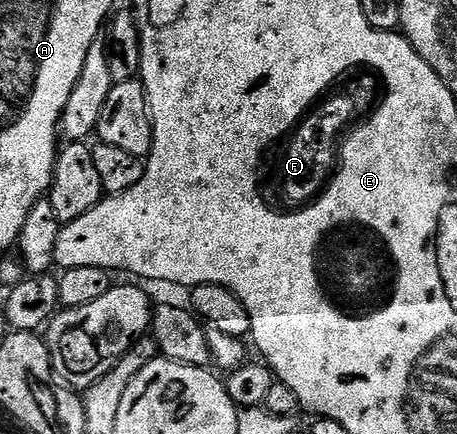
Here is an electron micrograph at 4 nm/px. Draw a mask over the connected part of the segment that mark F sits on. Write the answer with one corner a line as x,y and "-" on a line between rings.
356,65
323,84
322,96
314,99
302,116
293,119
278,139
267,139
261,145
254,171
260,209
285,219
317,209
338,181
340,155
390,106
389,92
382,75
366,65

